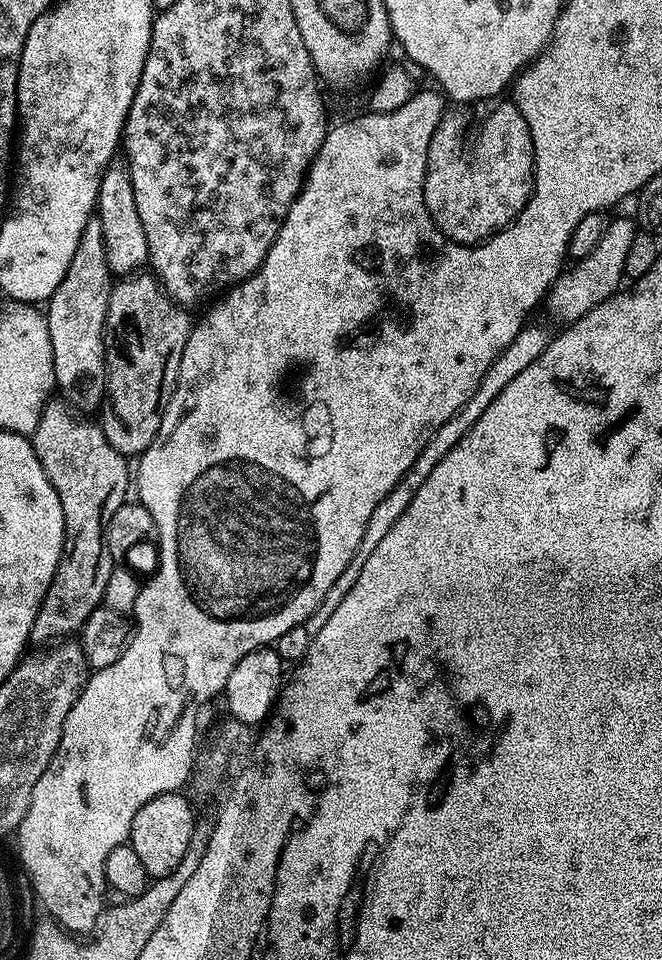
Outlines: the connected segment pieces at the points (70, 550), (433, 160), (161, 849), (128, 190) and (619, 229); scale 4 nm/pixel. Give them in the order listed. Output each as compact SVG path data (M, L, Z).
M63 398L49 399L44 405L44 412L36 421L36 429L31 432L30 439L34 454L38 454L38 462L42 462L42 470L46 478L54 486L58 494L58 502L62 502L62 518L64 519L64 553L56 567L54 578L46 590L40 603L38 614L34 618L31 643L47 645L49 642L60 642L72 638L83 628L86 618L94 614L96 608L104 603L106 584L114 569L114 561L106 546L104 528L110 526L110 518L114 518L114 510L124 503L127 480L130 477L129 461L110 442L106 442L106 434L99 423L96 424L87 415L73 409Z
M500 104L480 124L477 132L468 132L468 124L460 116L445 114L436 123L430 138L430 150L426 154L426 178L424 179L424 201L430 218L440 233L455 244L479 244L501 232L515 220L516 215L532 197L532 181L536 170L536 155L532 149L530 130L526 118L515 104Z
M183 791L158 794L158 798L150 798L150 802L134 814L128 840L142 866L146 866L149 877L159 878L173 872L178 862L182 862L186 846L190 846L190 834L194 834L198 816L192 813L192 804L184 795Z
M123 163L109 164L100 178L100 189L94 209L95 215L102 222L102 240L106 246L106 262L113 277L131 276L148 264L146 230L142 230L142 218L138 218L138 206L134 203L134 186L130 174Z
M631 215L613 219L602 234L598 246L594 246L594 250L590 250L586 258L575 261L571 267L560 273L546 297L549 310L558 319L564 320L560 322L571 322L582 318L587 312L594 310L594 306L606 302L606 298L621 291L626 280L624 274L626 254L630 251L630 242L634 242L637 231L637 221Z

